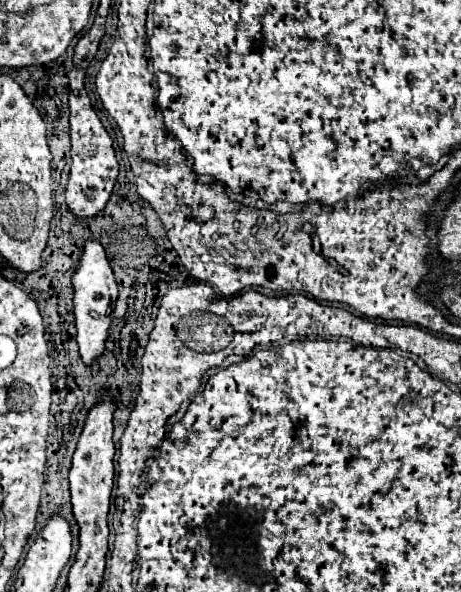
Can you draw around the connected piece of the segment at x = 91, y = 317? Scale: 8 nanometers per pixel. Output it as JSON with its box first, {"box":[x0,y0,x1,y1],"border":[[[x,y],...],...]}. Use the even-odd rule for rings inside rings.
{"box":[72,241,118,367],"border":[[[86,241],[80,257],[80,265],[72,275],[72,285],[74,285],[74,315],[76,315],[76,331],[78,331],[76,339],[80,345],[82,361],[86,363],[86,367],[90,367],[106,351],[112,305],[118,299],[118,283],[114,279],[110,261],[98,241]]]}

